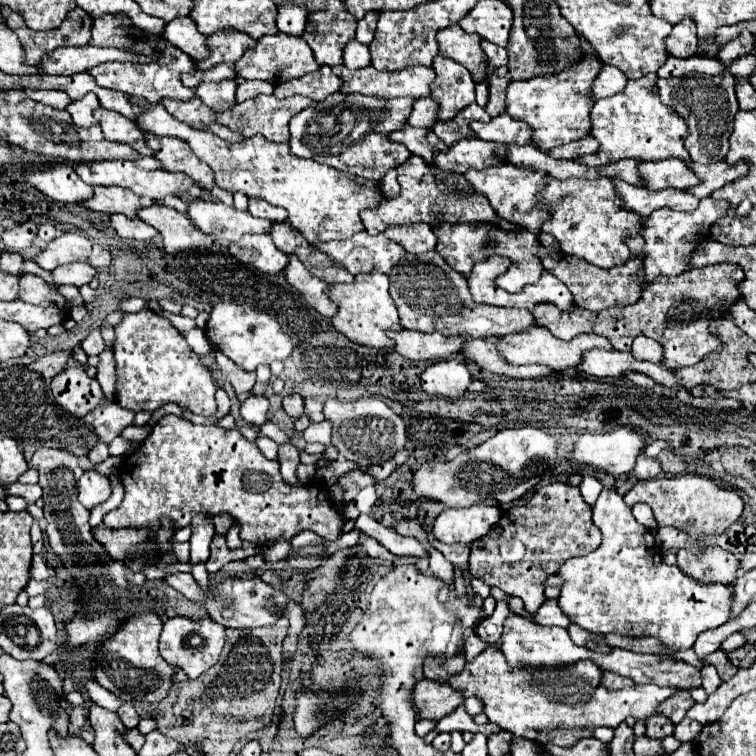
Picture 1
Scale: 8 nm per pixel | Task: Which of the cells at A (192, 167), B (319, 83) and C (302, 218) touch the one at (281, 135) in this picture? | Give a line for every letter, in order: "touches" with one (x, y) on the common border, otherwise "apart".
A: apart
B: touches (293, 95)
C: touches (266, 138)

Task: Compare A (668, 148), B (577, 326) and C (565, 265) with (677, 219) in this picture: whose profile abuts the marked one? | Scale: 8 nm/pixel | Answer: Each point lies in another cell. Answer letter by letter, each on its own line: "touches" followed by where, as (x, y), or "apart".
A: apart
B: touches (667, 276)
C: touches (642, 254)

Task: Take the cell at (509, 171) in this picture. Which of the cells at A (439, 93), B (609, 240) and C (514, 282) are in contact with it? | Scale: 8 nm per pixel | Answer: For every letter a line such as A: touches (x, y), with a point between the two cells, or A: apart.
A: apart
B: touches (542, 205)
C: touches (528, 229)

